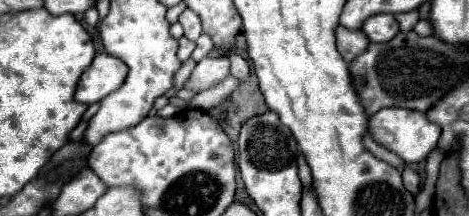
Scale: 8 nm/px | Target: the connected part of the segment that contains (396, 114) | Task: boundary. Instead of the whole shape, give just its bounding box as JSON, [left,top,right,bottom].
[369,107,441,163]

